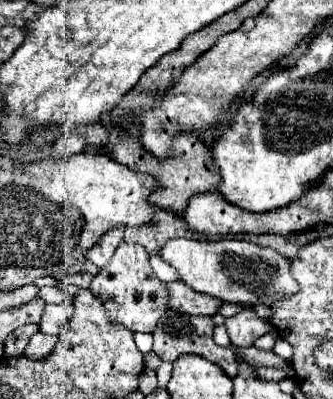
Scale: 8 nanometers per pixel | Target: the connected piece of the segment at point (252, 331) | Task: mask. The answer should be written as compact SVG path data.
M244 307L234 317L228 317L224 325L228 329L232 345L236 347L250 347L260 335L272 329L272 325L266 319L258 317L252 307Z

